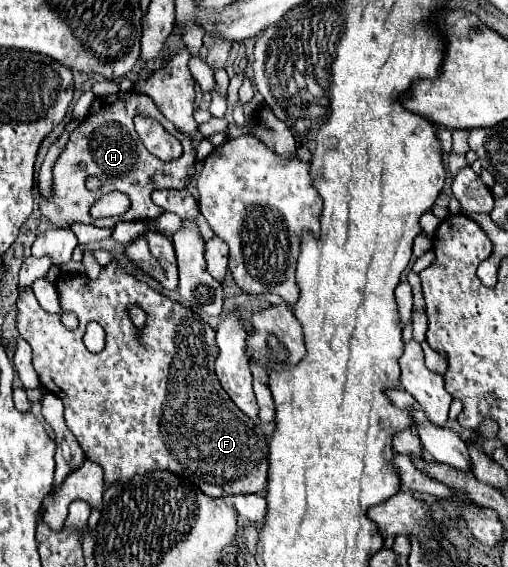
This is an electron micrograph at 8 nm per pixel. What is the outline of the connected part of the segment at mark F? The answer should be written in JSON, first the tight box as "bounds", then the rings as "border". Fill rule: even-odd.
{"bounds":[16,261,266,497],"border":[[[116,261],[102,267],[98,279],[90,279],[84,273],[60,273],[54,287],[60,307],[64,311],[74,311],[80,325],[74,331],[68,331],[58,315],[44,311],[32,289],[24,287],[18,289],[16,327],[32,347],[32,363],[40,383],[64,401],[68,429],[78,439],[86,457],[102,465],[108,483],[126,481],[138,473],[154,469],[168,469],[190,479],[210,497],[262,493],[266,489],[266,435],[262,433],[260,423],[248,419],[220,387],[214,373],[214,361],[218,355],[218,345],[214,341],[216,331],[208,323],[204,323],[194,311],[126,273]],[[132,305],[142,307],[146,313],[146,323],[140,335],[136,335],[130,319]],[[88,321],[98,321],[106,331],[106,347],[100,353],[90,353],[82,343]]]}

